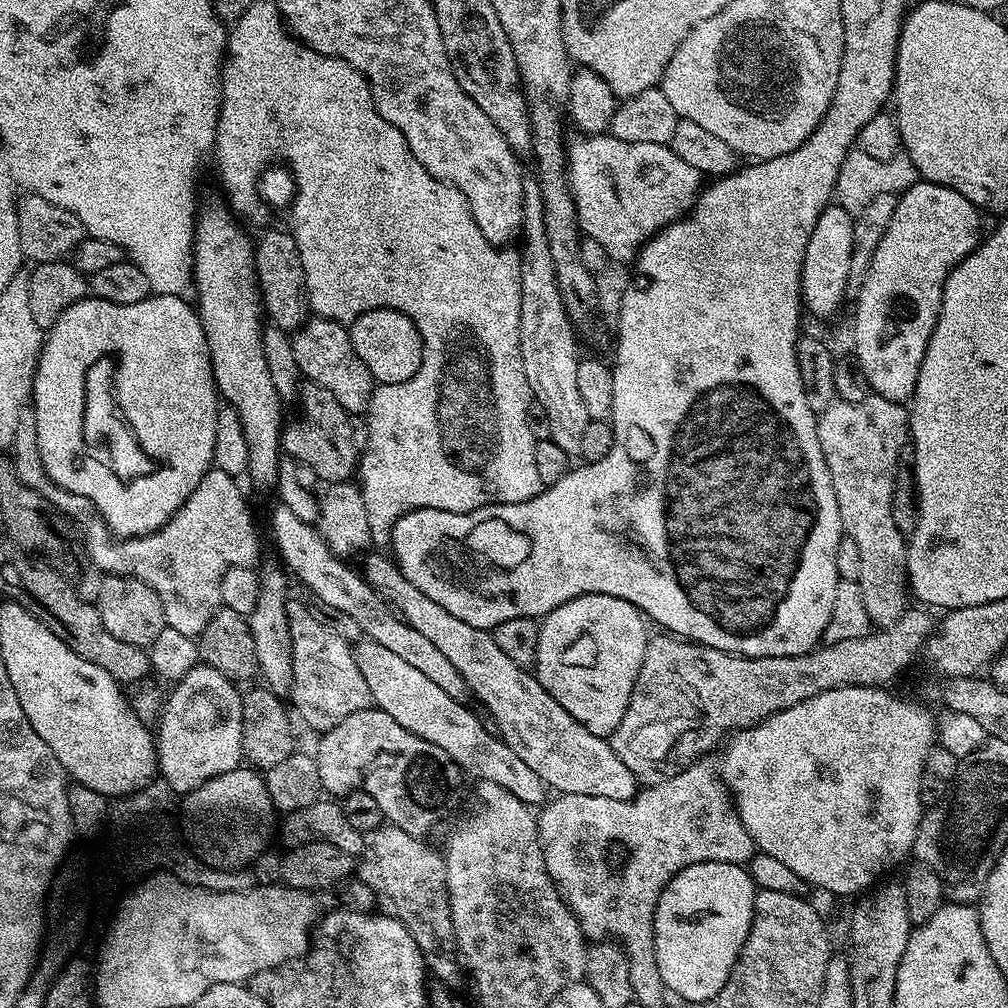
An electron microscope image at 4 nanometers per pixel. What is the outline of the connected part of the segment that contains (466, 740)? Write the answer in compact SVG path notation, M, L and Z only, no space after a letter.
M367 638L361 639L354 648L358 670L366 678L366 686L372 695L372 704L381 708L398 726L410 730L418 738L446 750L450 758L460 768L465 777L473 776L473 781L498 783L516 795L522 803L529 806L540 806L545 803L546 785L506 742L487 723L483 724L467 707L467 703L450 698L442 686L430 682L426 674L414 670L398 654L386 650L378 642Z

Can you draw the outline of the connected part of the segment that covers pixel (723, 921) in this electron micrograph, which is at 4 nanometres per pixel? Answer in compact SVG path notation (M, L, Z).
M702 862L686 866L665 886L654 914L654 946L660 977L671 995L673 992L681 996L689 1005L715 1001L722 986L726 986L726 978L730 978L736 956L748 937L757 891L747 867L726 862Z

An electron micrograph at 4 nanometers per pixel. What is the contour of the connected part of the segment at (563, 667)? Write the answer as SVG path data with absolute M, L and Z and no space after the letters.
M586 594L558 606L539 625L536 679L590 734L611 737L642 670L650 635L644 613L610 594Z

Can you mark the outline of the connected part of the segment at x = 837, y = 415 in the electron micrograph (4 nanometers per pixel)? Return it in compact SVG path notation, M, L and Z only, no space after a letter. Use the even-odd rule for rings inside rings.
M875 394L853 404L842 400L827 405L819 413L816 433L830 470L843 531L854 538L862 558L859 581L866 614L873 625L887 626L898 622L910 604L908 545L905 533L892 516L896 463L910 436L909 409L903 403Z

